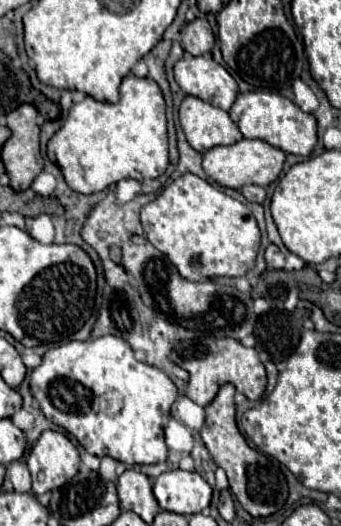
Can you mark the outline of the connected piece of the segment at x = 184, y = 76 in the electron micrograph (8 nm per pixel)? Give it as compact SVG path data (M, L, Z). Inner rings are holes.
M186 53L174 65L174 79L180 85L182 93L208 101L224 111L232 107L238 95L236 81L222 65L212 59L212 55L194 57Z

